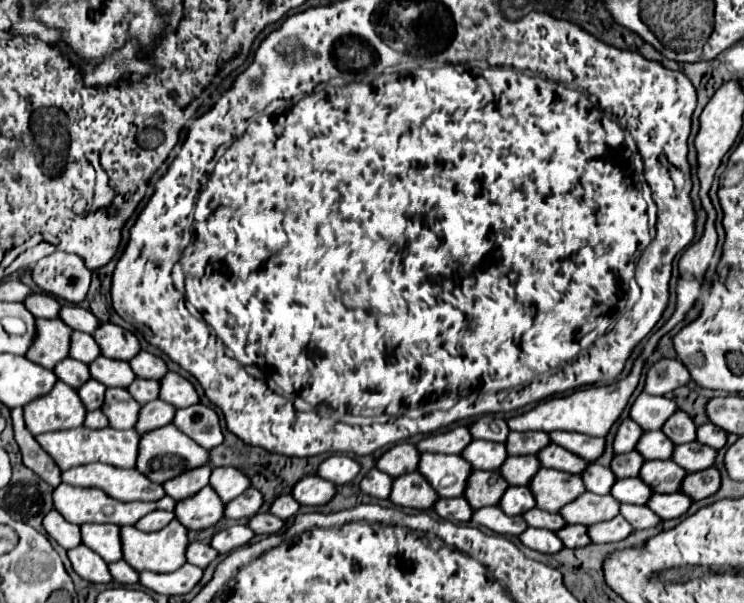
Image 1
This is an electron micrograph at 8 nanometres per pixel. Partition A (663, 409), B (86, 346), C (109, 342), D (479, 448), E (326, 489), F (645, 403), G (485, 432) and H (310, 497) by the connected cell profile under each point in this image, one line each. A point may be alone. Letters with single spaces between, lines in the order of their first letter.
A F
B
C
D
E H
G

